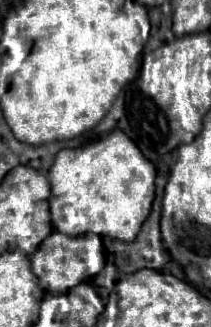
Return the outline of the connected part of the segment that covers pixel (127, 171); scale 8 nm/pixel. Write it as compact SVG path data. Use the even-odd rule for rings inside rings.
M120 129L82 148L63 148L48 173L52 185L50 213L58 233L78 237L84 233L134 241L155 198L156 169L144 159Z

